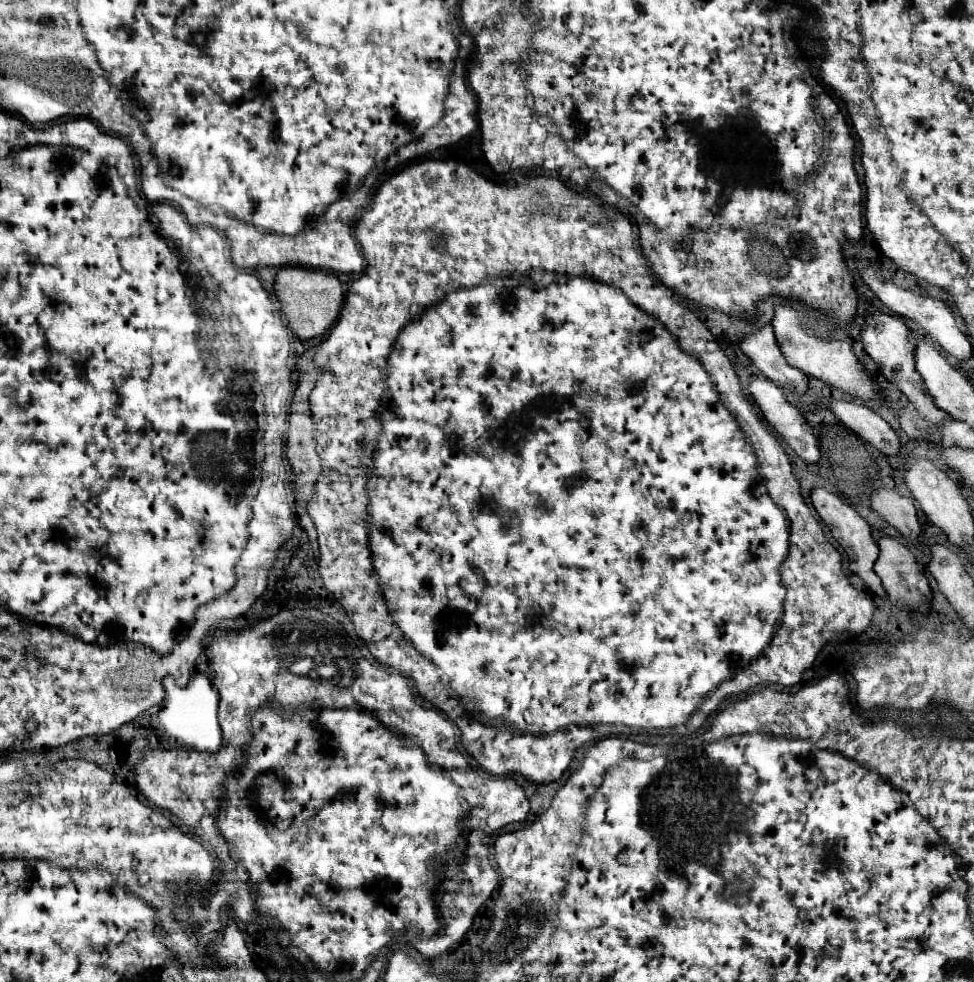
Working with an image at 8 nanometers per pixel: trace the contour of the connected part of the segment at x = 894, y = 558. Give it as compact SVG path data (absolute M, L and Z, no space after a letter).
M884 535L878 541L880 547L880 557L874 565L876 575L882 579L882 585L886 589L886 595L898 605L898 607L924 607L924 611L928 609L930 603L930 587L928 587L928 579L924 577L914 553L900 541Z

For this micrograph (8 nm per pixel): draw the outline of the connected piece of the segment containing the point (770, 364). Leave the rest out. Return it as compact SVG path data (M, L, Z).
M762 325L758 331L746 333L738 345L744 355L748 355L752 363L776 385L794 387L800 391L806 389L806 375L786 363L782 351L776 345L772 325Z

